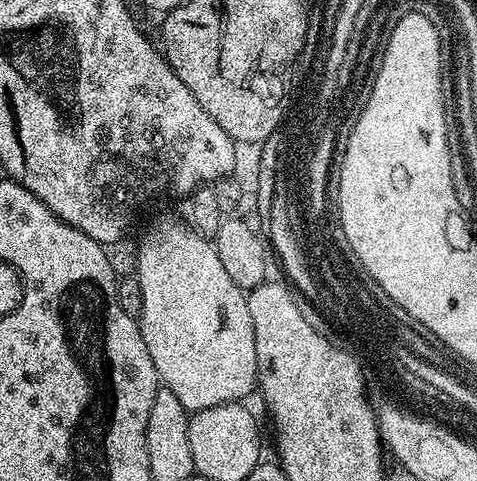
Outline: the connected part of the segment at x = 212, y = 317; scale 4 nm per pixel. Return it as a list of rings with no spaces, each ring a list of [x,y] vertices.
[[[183,218],[180,219],[156,219],[144,231],[144,240],[140,243],[140,251],[135,252],[136,258],[136,275],[140,281],[140,288],[142,289],[142,313],[138,316],[140,325],[140,332],[142,333],[142,341],[146,341],[146,349],[150,349],[150,361],[154,361],[154,369],[160,374],[160,382],[163,386],[170,389],[170,393],[174,393],[174,397],[178,397],[178,401],[182,401],[182,405],[190,413],[193,411],[201,411],[202,409],[210,409],[217,407],[223,403],[235,403],[237,401],[247,400],[247,395],[257,390],[258,384],[256,382],[256,350],[254,349],[254,321],[250,321],[250,309],[248,308],[248,296],[245,292],[240,290],[238,285],[234,285],[234,281],[230,281],[230,276],[226,273],[226,268],[222,266],[222,261],[218,261],[218,253],[215,246],[205,236],[199,235],[196,228],[189,225]]]

